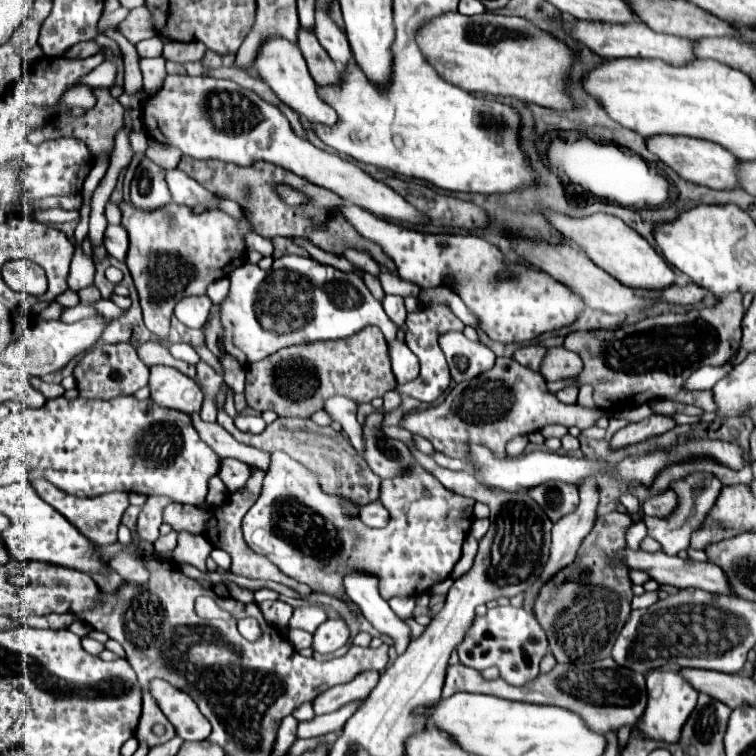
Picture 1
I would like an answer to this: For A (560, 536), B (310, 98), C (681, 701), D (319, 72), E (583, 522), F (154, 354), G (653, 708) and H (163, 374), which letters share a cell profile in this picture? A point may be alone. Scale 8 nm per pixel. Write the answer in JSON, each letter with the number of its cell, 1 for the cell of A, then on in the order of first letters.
{"A":1,"B":2,"C":3,"D":4,"E":1,"F":5,"G":3,"H":6}

